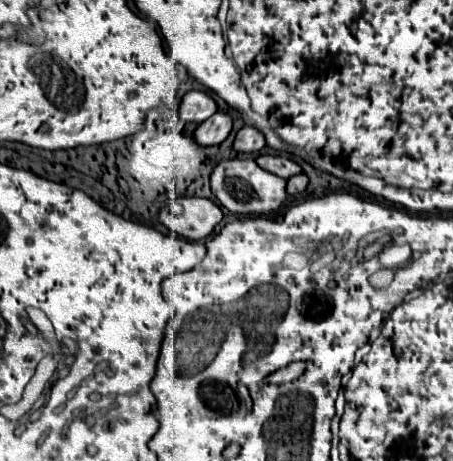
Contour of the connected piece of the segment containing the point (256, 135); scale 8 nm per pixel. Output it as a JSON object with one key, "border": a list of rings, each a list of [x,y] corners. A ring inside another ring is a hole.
{"border":[[[243,127],[237,133],[233,147],[237,151],[243,151],[243,153],[259,153],[265,147],[265,137],[255,127]]]}

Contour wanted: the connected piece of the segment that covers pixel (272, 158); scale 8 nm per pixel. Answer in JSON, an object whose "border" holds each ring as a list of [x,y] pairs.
{"border":[[[259,155],[255,161],[257,161],[259,167],[263,167],[269,173],[275,173],[275,175],[279,175],[283,179],[289,179],[293,175],[303,173],[303,169],[295,161],[291,161],[289,157],[281,157],[281,155]]]}

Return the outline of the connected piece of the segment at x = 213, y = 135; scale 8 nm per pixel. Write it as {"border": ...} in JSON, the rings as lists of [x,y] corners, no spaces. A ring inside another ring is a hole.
{"border":[[[215,113],[195,129],[195,139],[199,145],[219,145],[231,133],[231,117],[225,113]]]}

